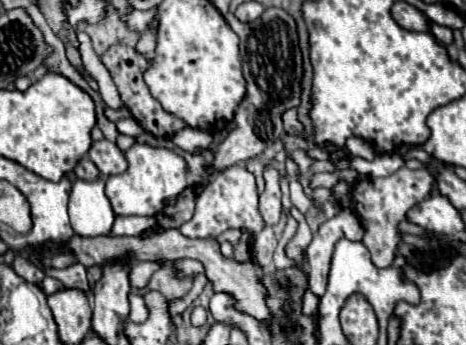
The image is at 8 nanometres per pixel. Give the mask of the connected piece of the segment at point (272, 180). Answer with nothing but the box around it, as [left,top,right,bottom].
[258,165,282,225]

